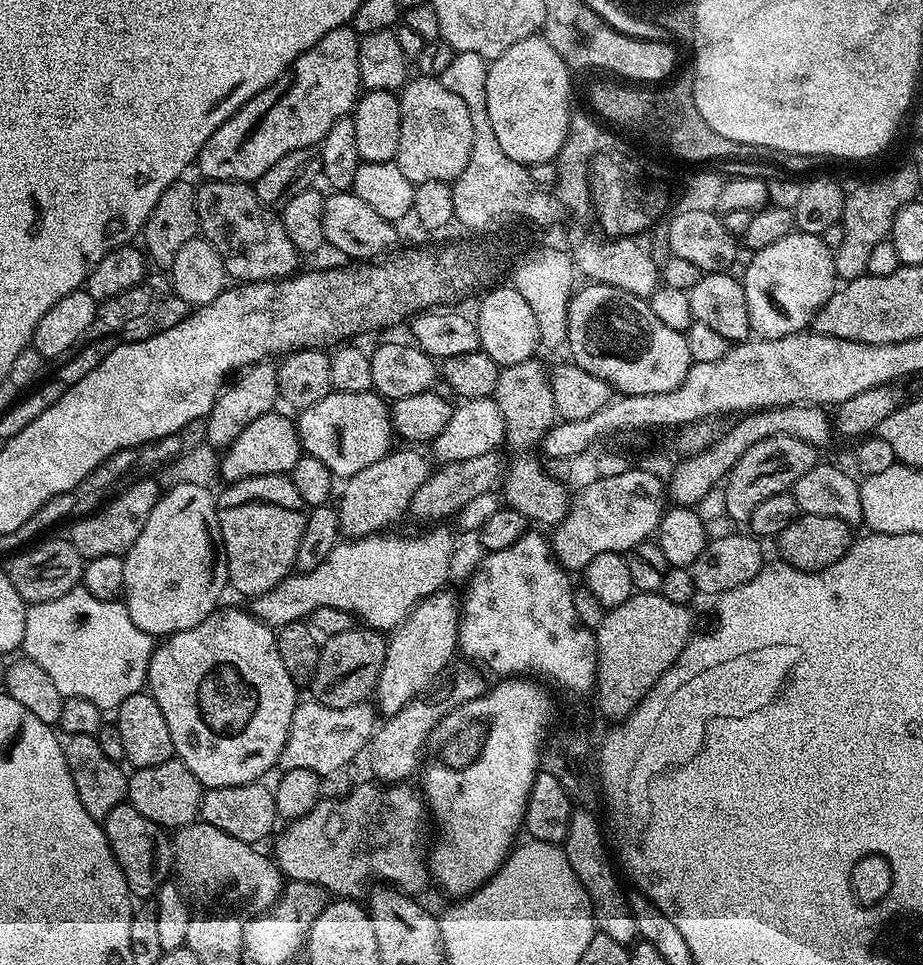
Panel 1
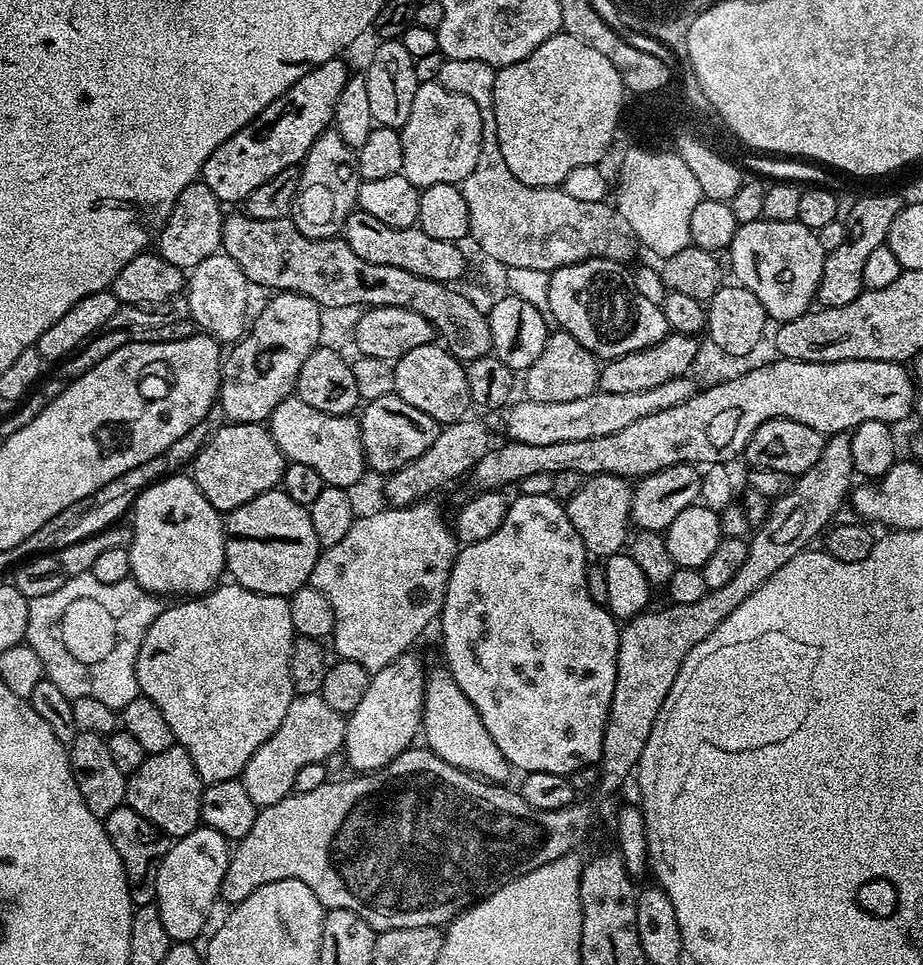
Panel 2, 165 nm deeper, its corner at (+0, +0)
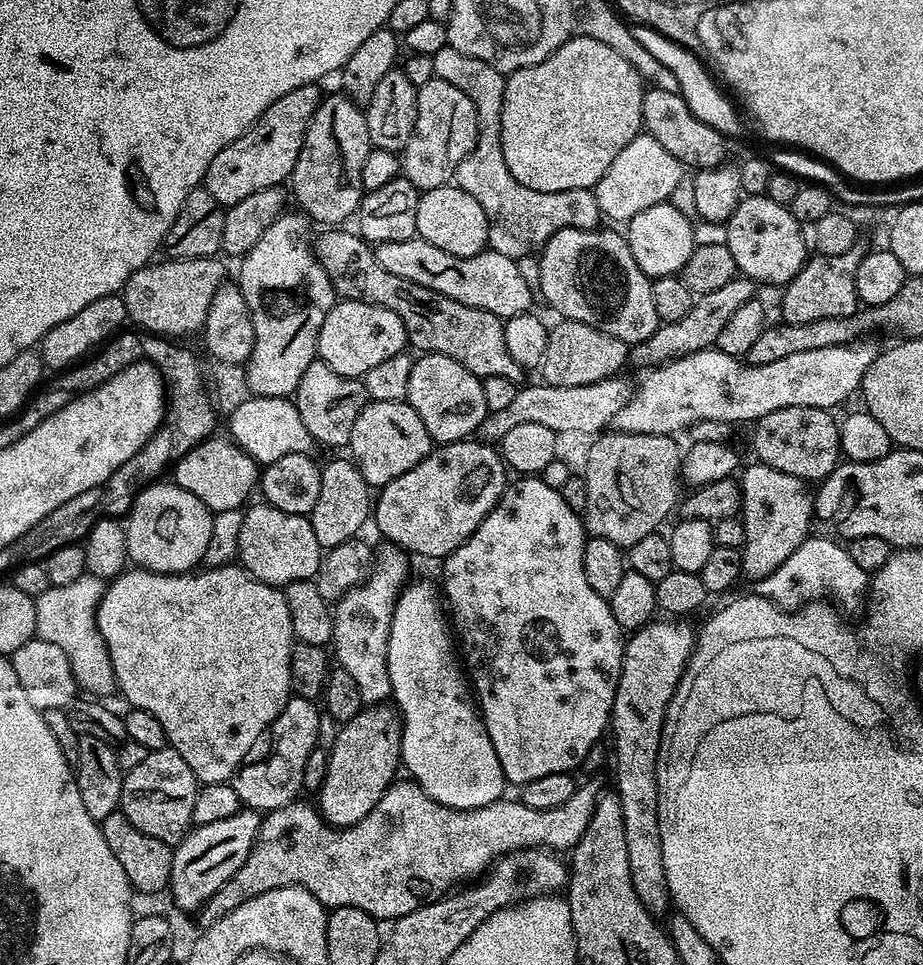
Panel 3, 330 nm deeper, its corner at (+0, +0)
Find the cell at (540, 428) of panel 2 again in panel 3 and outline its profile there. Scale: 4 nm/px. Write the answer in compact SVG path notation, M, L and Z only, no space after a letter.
M861 338L842 346L802 350L802 354L789 354L766 364L749 364L722 354L715 346L680 356L651 369L645 375L648 377L635 385L630 402L618 410L615 431L672 436L703 420L724 420L730 425L735 425L736 420L755 422L786 406L835 409L835 404L859 393L862 378L878 351L870 341Z

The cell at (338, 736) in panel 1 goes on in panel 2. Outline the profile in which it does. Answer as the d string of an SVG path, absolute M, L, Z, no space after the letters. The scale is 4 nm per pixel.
M293 695L290 710L286 710L286 718L282 718L282 726L278 726L278 730L274 730L274 734L270 734L270 738L266 738L266 742L262 742L262 746L258 746L258 750L254 750L250 762L246 762L242 779L246 786L246 794L250 794L250 802L254 802L257 809L261 809L266 806L274 806L274 802L290 795L294 774L298 774L298 770L302 770L302 766L324 764L335 752L337 755L343 749L345 723L345 717L341 713L330 710L330 706L326 706L326 702L320 695Z

